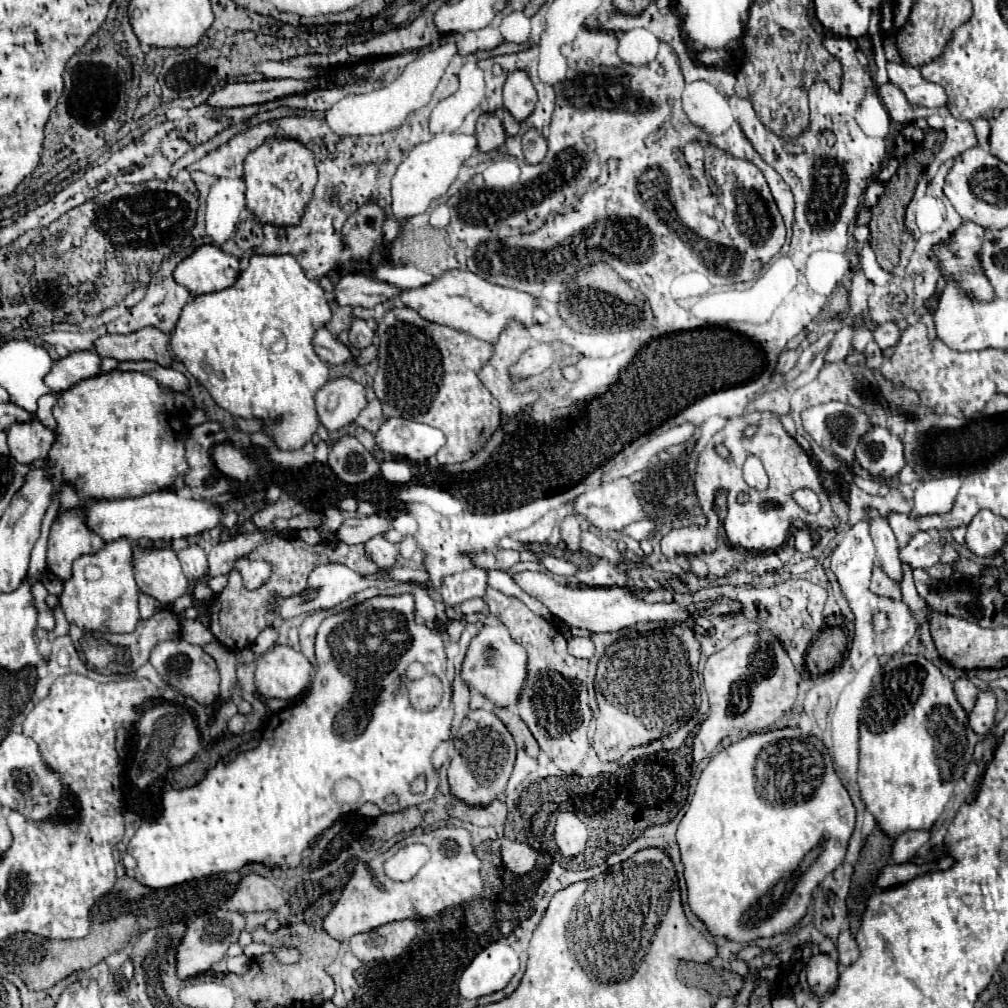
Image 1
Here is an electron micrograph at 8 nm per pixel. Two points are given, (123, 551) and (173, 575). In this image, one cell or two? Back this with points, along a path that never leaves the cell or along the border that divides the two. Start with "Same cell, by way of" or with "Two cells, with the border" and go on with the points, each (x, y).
Two cells, with the border (141, 593), (141, 589), (139, 588), (139, 585), (137, 584), (135, 578), (134, 551), (137, 548), (146, 549), (148, 547)

